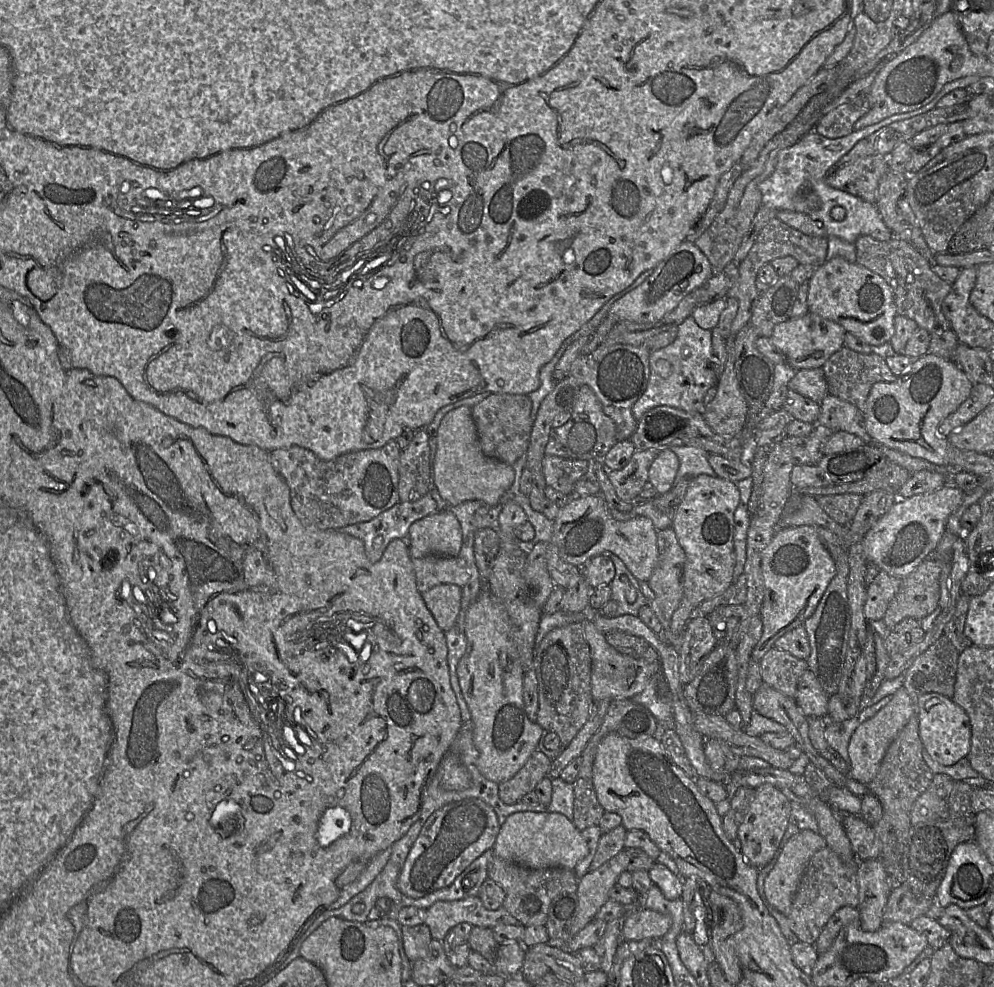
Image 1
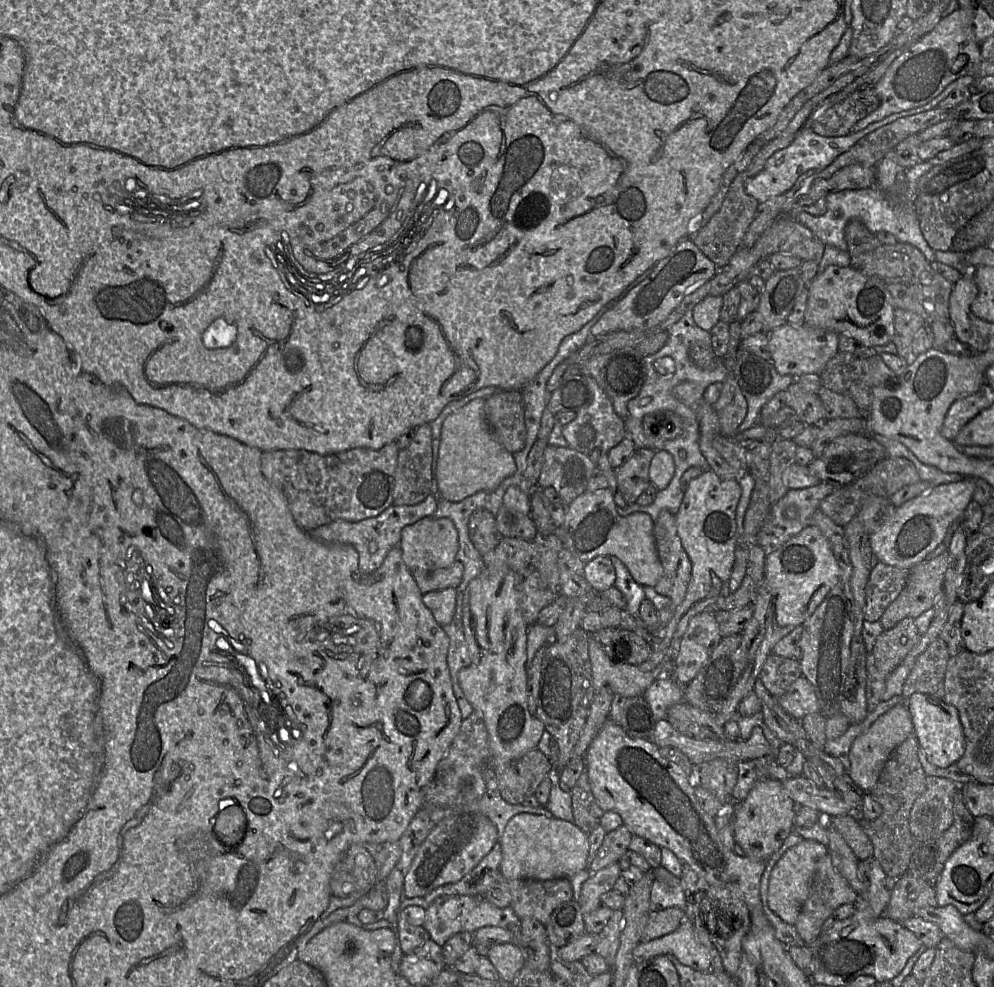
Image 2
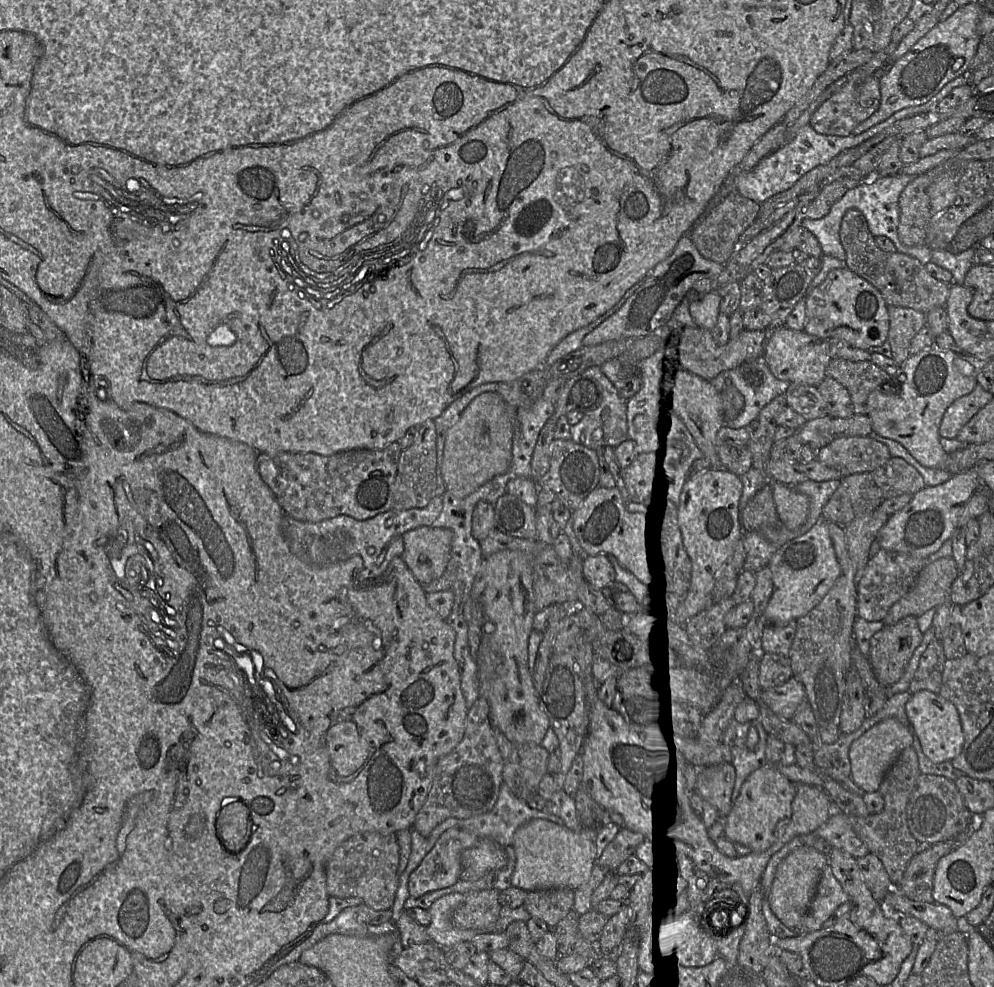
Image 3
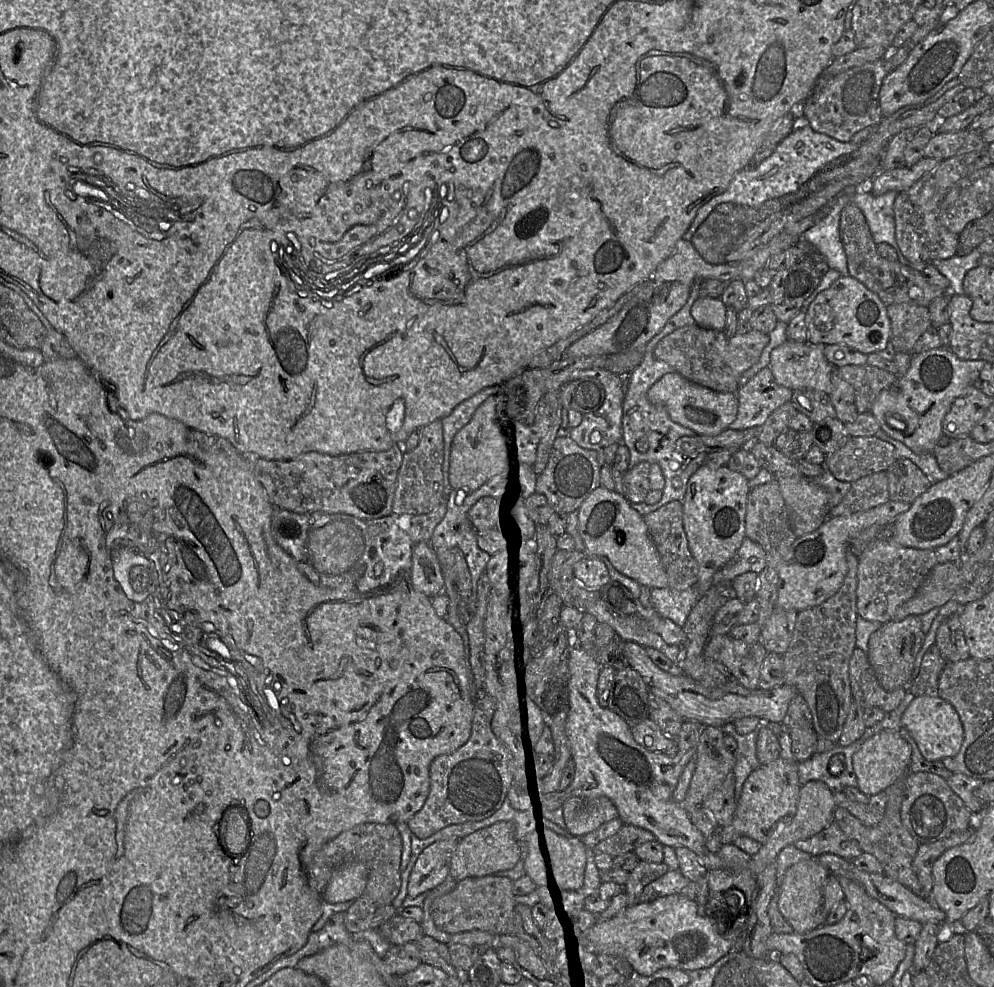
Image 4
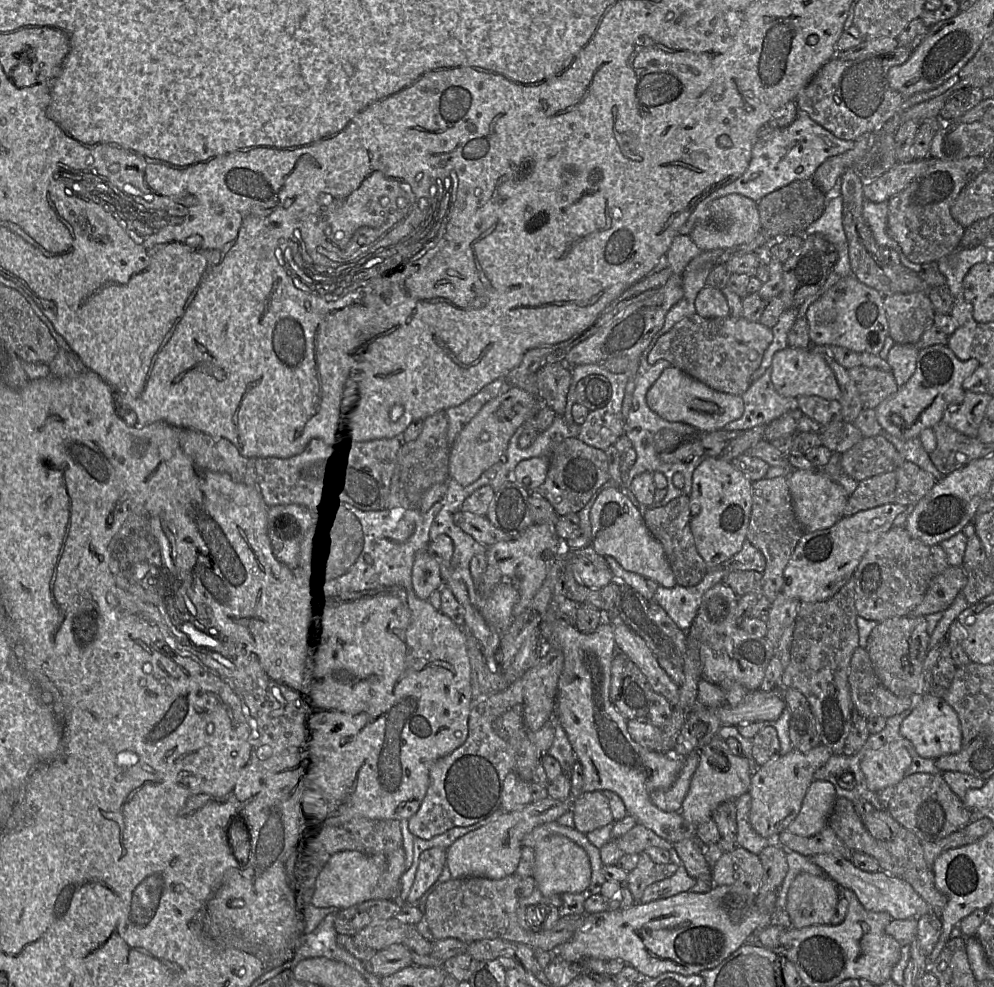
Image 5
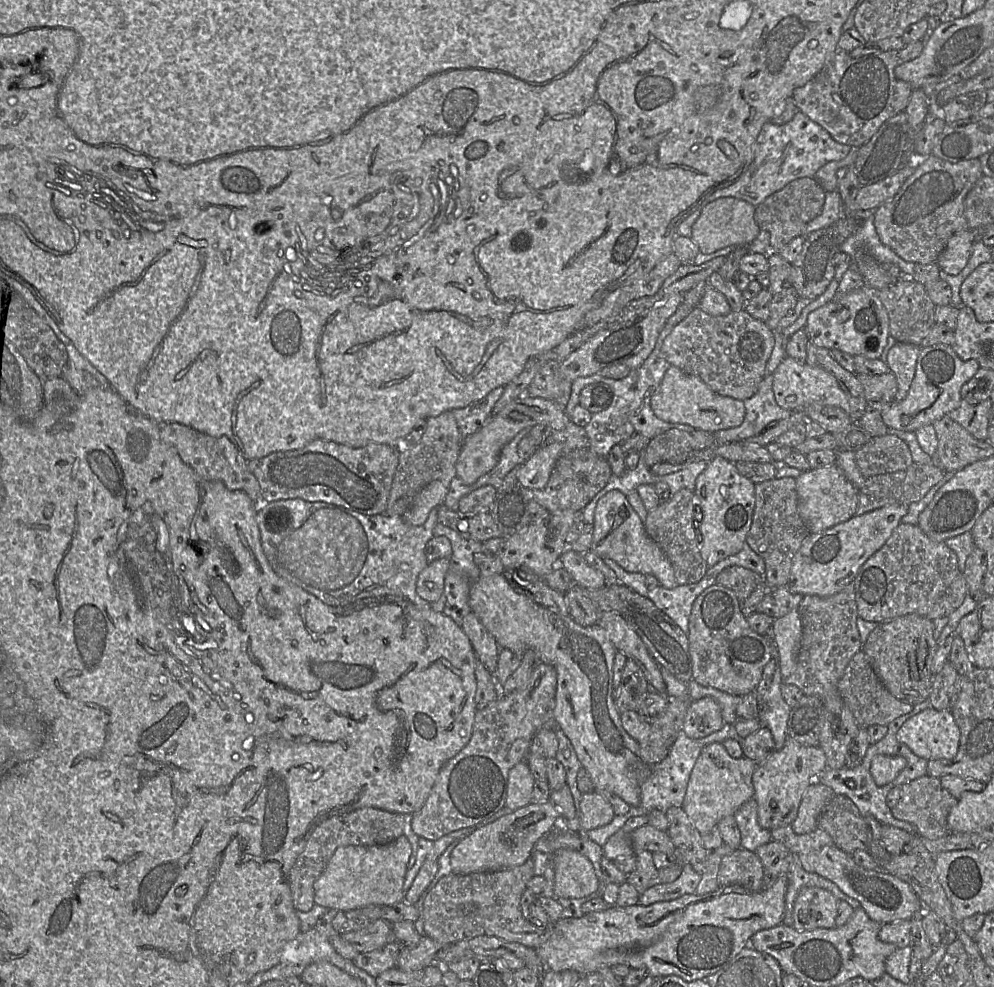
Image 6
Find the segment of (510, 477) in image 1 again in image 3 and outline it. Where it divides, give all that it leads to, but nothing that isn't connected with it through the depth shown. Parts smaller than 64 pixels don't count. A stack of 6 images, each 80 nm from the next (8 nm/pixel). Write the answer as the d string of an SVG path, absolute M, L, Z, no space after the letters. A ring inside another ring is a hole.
M497 392L480 394L449 428L441 466L446 492L463 499L494 477L508 471L512 460L513 423L507 414L506 405Z

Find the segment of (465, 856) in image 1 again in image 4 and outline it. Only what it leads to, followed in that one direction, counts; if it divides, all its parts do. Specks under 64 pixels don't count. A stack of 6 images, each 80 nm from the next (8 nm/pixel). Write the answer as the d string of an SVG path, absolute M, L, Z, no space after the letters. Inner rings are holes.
M439 840L421 852L409 876L407 897L416 898L433 890L447 879L451 857L459 840Z

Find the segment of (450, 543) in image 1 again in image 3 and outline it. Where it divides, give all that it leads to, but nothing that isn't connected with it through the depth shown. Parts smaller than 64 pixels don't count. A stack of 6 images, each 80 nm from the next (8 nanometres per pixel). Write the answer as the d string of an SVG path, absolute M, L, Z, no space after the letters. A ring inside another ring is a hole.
M421 526L403 534L402 558L416 580L426 585L440 578L450 559L453 531Z

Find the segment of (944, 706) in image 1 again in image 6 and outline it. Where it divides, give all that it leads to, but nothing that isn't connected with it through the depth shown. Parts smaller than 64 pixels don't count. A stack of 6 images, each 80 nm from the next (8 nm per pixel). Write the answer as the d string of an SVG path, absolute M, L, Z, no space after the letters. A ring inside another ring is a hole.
M930 707L906 720L896 738L920 758L952 759L958 752L960 731L950 710Z

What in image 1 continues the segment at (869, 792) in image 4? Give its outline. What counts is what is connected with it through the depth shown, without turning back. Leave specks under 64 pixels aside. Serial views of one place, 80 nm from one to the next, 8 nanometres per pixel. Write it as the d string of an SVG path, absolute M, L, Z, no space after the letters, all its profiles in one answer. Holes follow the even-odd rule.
M901 686L892 695L887 705L859 725L851 735L847 750L849 765L847 766L846 776L868 786L876 776L888 746L913 715L913 700Z

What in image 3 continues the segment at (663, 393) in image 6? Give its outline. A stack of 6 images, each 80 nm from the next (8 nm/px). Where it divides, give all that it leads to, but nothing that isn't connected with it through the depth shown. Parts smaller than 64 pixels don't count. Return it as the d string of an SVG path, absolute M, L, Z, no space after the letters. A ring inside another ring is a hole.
M683 374L662 385L661 398L676 412L682 423L689 429L696 445L704 457L710 461L712 469L723 468L716 446L717 434L726 425L721 393L710 381Z

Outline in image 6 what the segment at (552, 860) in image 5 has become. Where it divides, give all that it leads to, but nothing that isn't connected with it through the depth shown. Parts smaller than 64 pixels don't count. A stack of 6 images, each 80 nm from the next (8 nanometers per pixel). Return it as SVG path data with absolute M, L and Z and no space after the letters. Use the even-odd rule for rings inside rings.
M563 848L552 854L554 898L583 898L600 888L592 862L581 852Z

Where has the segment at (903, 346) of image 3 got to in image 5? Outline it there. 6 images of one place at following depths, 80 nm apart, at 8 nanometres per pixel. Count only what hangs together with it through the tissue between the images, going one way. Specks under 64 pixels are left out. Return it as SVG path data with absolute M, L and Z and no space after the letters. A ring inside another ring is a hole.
M897 293L883 298L889 336L898 344L913 344L934 324L935 311L927 293Z

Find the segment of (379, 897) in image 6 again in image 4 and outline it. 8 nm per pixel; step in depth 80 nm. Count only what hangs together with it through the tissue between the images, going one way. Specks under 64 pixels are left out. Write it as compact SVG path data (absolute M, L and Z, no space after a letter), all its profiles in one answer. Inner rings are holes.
M347 862L337 867L323 891L321 898L327 903L336 904L355 901L364 893L368 868L361 862Z

